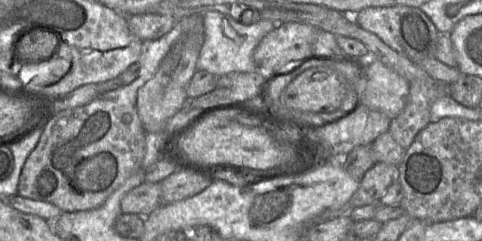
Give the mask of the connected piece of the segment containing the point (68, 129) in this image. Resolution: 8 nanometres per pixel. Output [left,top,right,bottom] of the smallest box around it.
[17,97,145,212]

